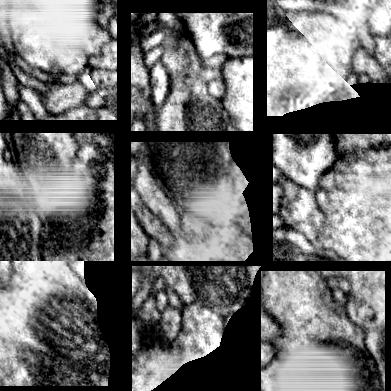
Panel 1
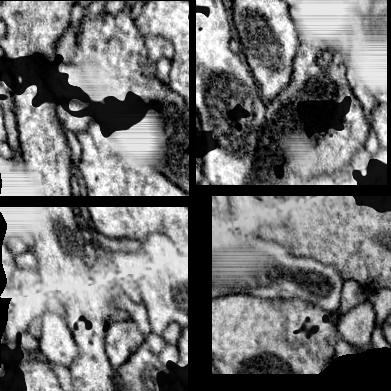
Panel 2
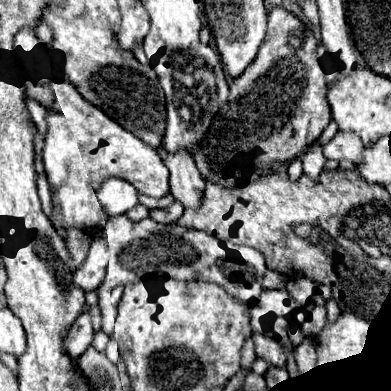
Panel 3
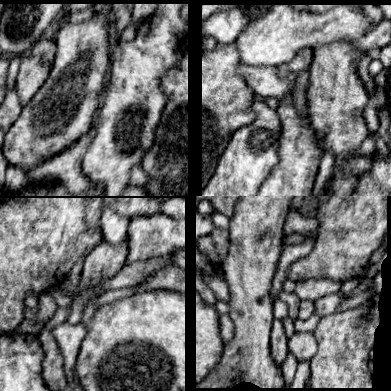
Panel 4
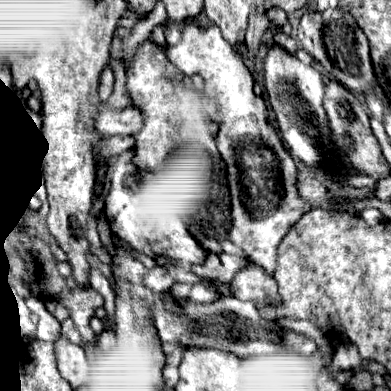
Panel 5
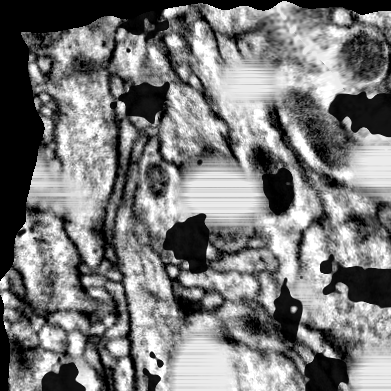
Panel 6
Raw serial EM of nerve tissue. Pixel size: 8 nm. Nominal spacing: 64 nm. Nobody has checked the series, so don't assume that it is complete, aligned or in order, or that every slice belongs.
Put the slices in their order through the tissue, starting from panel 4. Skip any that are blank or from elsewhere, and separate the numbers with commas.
4, 6, 5, 1, 2, 3

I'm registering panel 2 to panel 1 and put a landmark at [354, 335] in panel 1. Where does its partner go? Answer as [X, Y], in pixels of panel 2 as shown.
[178, 100]

